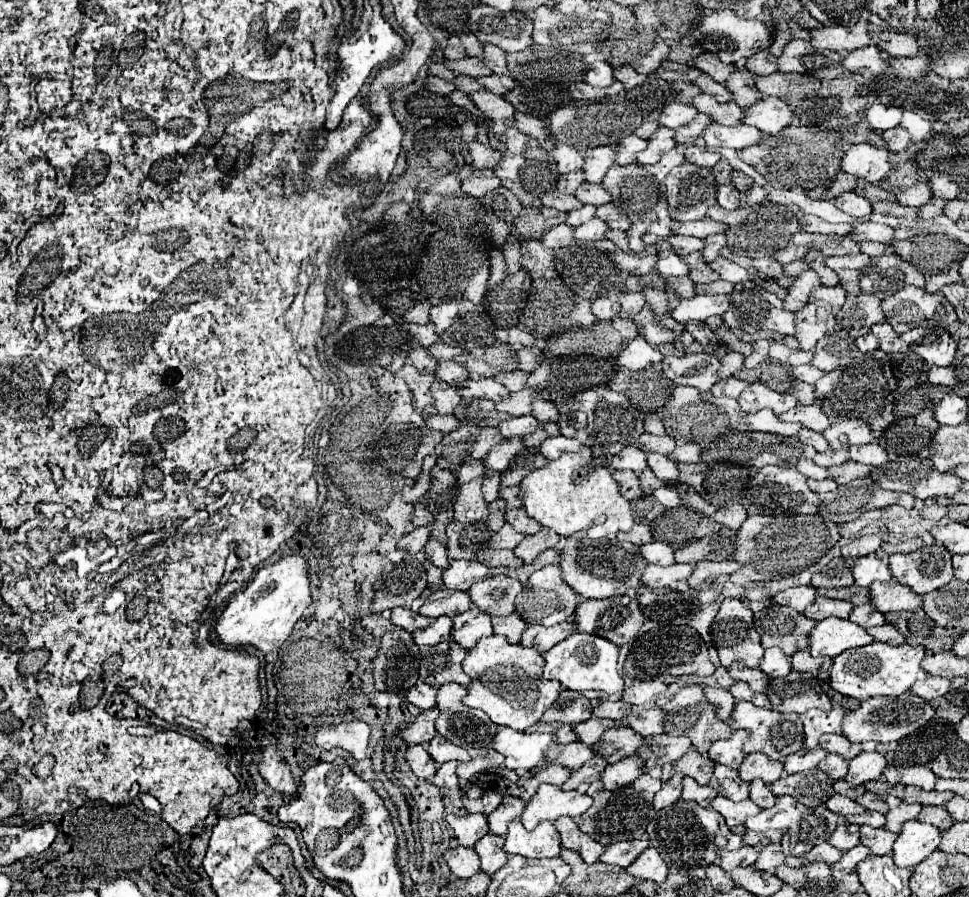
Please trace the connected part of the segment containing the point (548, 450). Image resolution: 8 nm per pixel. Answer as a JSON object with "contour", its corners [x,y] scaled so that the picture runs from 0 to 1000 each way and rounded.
{"contour":[[[572,486],[572,488],[566,488],[557,497],[557,502],[566,513],[572,513],[572,511],[578,511],[582,504],[596,504],[599,497],[601,495],[596,491],[590,491],[590,488],[584,488],[584,486]]]}

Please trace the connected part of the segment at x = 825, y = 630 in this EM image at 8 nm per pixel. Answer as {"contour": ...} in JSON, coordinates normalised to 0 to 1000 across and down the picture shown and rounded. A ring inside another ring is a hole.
{"contour":[[[852,689],[842,696],[836,705],[836,729],[838,731],[865,731],[875,722],[900,718],[900,709],[888,696],[879,696],[877,691]]]}

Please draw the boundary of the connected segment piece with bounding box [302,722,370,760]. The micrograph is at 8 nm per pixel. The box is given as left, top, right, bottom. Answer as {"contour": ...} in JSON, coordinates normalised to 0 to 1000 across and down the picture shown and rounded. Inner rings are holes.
{"contour":[[[355,805],[351,809],[330,814],[325,822],[314,824],[312,829],[330,832],[334,836],[355,834],[367,847],[374,847],[380,834],[380,821],[382,821],[382,809],[378,805]]]}

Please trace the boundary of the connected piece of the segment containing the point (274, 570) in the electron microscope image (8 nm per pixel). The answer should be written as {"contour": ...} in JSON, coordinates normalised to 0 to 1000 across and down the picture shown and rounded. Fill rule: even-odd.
{"contour":[[[312,618],[293,620],[287,627],[268,633],[256,656],[252,660],[246,660],[229,682],[223,705],[229,716],[239,720],[254,720],[260,718],[275,731],[276,771],[278,784],[285,785],[286,768],[281,745],[287,734],[287,725],[297,713],[303,696],[312,687],[312,682],[320,676],[322,660],[320,660],[320,633]]]}

